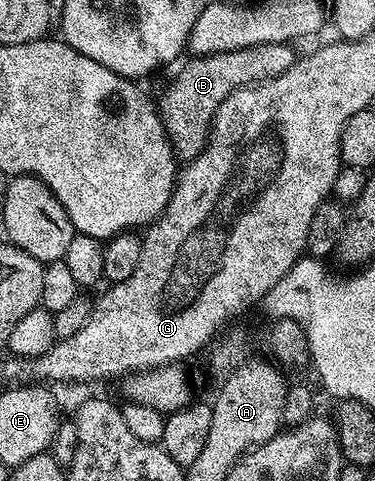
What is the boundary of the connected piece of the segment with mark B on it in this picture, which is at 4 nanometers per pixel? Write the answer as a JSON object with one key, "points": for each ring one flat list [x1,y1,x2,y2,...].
{"points":[[290,43,259,44,233,50,231,53,188,59,188,64,176,74,175,81,168,86,167,93,163,96,163,104,161,103,163,125,171,137,176,157,183,162,196,160,207,149,207,141,211,139,211,125,215,122,215,115,221,102,225,102,225,98,229,98,229,94,233,94,238,88,249,88,253,84,262,84,265,80,272,80,285,74,285,70,292,68,297,59,297,53,293,49,295,48]]}

